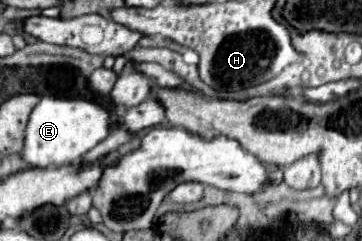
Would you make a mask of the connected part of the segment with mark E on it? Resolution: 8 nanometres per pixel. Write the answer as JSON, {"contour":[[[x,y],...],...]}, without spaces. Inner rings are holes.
{"contour":[[[44,95],[40,97],[40,101],[36,103],[28,117],[24,129],[22,159],[30,167],[58,167],[76,163],[82,159],[86,151],[90,151],[94,145],[108,137],[110,127],[112,127],[110,113],[94,101]]]}

